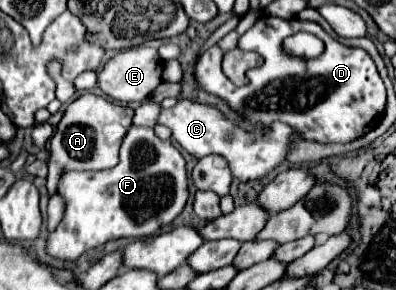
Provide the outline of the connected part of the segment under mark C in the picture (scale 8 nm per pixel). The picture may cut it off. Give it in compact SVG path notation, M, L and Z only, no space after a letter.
M181 100L173 108L161 110L157 124L167 126L173 132L173 140L177 140L189 154L197 158L203 158L209 154L223 156L229 162L233 176L239 178L241 182L263 178L273 168L277 168L285 160L291 140L297 138L297 134L293 134L293 130L289 130L289 126L285 126L283 122L275 122L269 134L241 130L239 126L225 120L221 112L215 110L213 106L191 102L191 100Z

